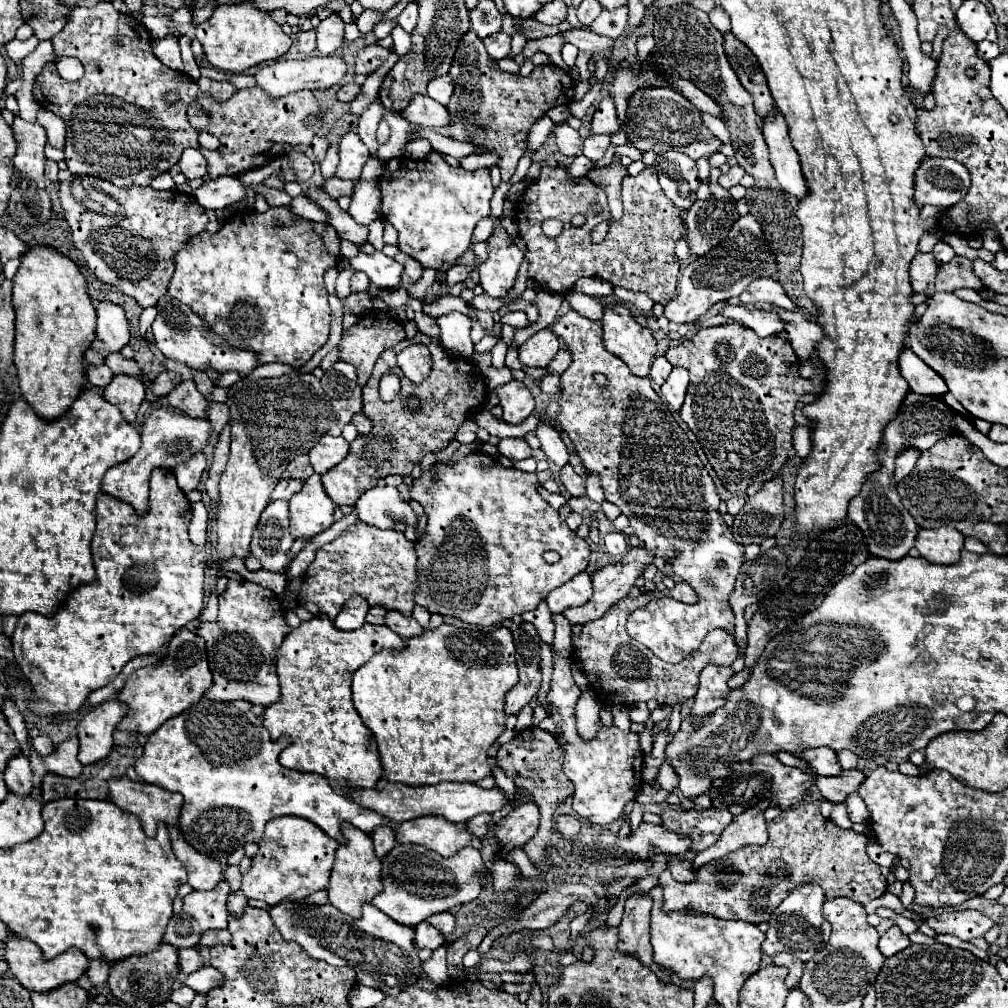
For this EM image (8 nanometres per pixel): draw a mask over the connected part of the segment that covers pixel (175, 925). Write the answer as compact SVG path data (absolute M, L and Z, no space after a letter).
M227 879L211 891L191 891L183 897L183 917L173 917L163 935L165 943L177 949L193 947L207 929L227 927L227 897L231 889Z

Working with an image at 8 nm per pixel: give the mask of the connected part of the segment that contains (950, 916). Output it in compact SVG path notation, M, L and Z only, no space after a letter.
M947 911L935 917L927 919L927 925L935 931L935 933L951 933L963 941L973 941L977 937L983 937L991 927L993 921L979 913L979 911Z

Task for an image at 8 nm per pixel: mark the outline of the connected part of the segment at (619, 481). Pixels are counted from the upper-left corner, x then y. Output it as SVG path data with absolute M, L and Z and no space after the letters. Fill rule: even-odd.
M569 311L561 315L559 321L553 323L551 331L567 345L567 349L571 351L573 363L561 375L561 393L549 401L549 407L543 413L533 413L519 425L505 423L503 419L493 417L491 411L487 409L481 409L473 417L473 421L477 423L477 427L483 427L491 435L497 435L497 437L523 439L527 433L535 433L539 423L547 423L551 427L559 425L559 429L569 435L585 467L601 475L601 485L605 489L607 501L615 503L621 509L621 513L629 519L629 525L635 529L641 541L641 547L649 551L651 555L663 557L671 565L675 575L691 583L691 587L695 589L699 597L695 605L661 603L661 607L657 607L657 617L661 619L647 619L641 607L633 613L633 621L631 617L627 621L627 633L633 639L649 647L663 661L679 663L693 649L701 645L709 629L723 629L729 635L735 635L735 613L731 609L729 595L733 593L735 577L741 571L741 565L745 563L745 547L741 543L735 543L731 529L725 525L717 509L721 499L717 495L713 479L709 477L705 465L701 463L687 433L677 425L667 405L653 391L651 381L631 375L631 369L619 357L605 351L605 347L601 345L601 337L603 337L601 321L591 321L587 317L581 317L577 311ZM595 373L603 373L607 377L605 387L599 387L593 381Z

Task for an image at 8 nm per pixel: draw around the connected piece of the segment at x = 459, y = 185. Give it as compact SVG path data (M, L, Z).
M431 151L425 159L407 159L393 157L387 161L385 171L379 179L381 189L381 213L387 223L391 223L399 233L399 249L413 259L417 259L423 269L431 267L437 271L447 271L457 263L457 257L463 255L471 245L471 233L481 217L489 215L489 201L495 187L491 185L489 169L485 171L465 171L463 167L449 165L441 153Z

